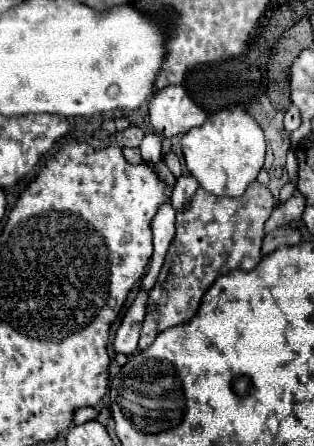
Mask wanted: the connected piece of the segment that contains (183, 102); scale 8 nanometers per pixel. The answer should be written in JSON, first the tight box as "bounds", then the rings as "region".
{"bounds":[148,85,208,139],"region":[[[170,85],[154,93],[148,103],[150,125],[164,139],[182,137],[192,127],[200,127],[208,117],[186,93],[182,85]]]}

